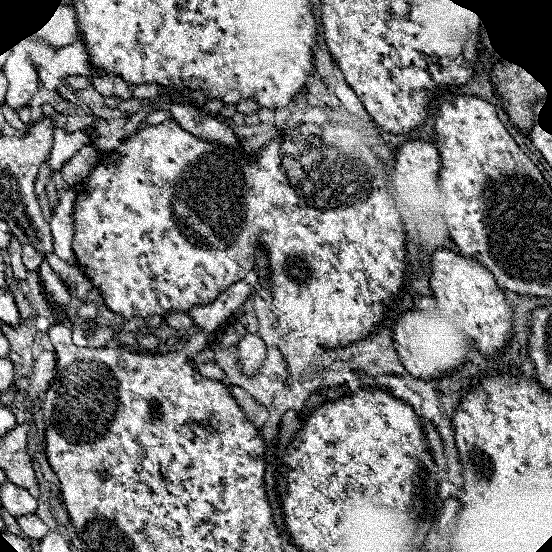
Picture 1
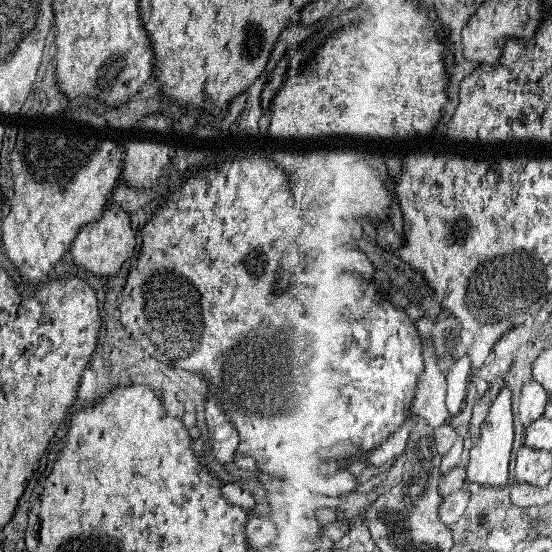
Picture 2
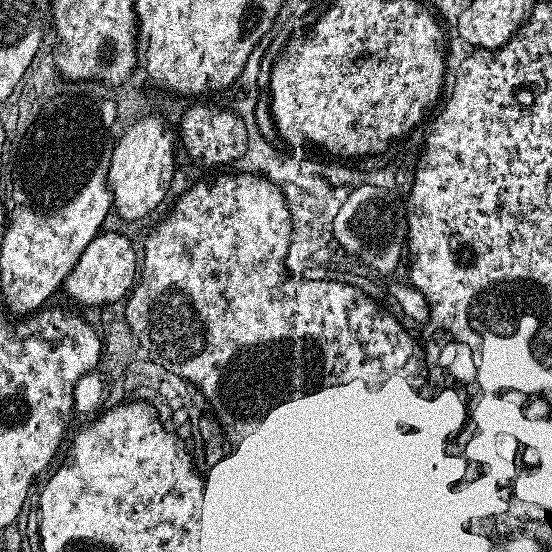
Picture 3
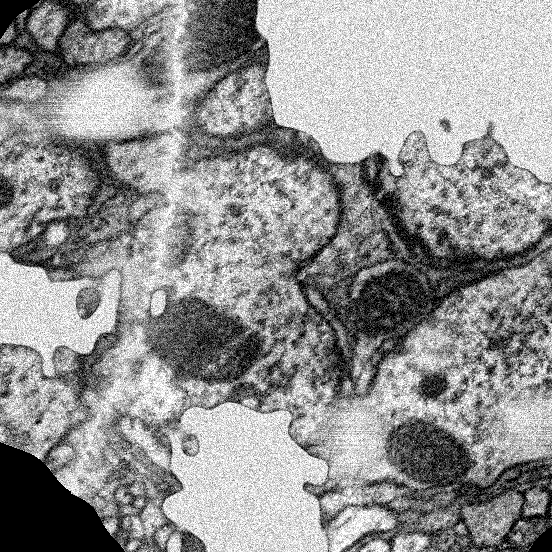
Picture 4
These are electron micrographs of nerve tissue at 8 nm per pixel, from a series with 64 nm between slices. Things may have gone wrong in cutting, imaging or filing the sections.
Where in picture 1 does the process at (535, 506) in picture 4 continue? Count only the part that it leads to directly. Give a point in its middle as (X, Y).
(17, 501)

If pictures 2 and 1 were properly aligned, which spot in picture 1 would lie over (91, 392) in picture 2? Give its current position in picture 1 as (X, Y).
(321, 58)

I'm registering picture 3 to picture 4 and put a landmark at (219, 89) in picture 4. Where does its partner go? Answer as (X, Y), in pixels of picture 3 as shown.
(109, 187)

